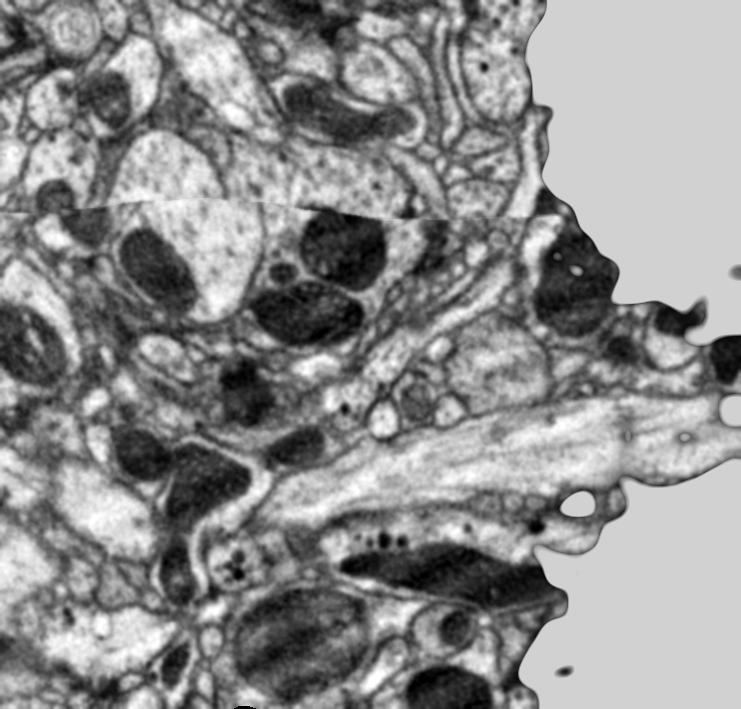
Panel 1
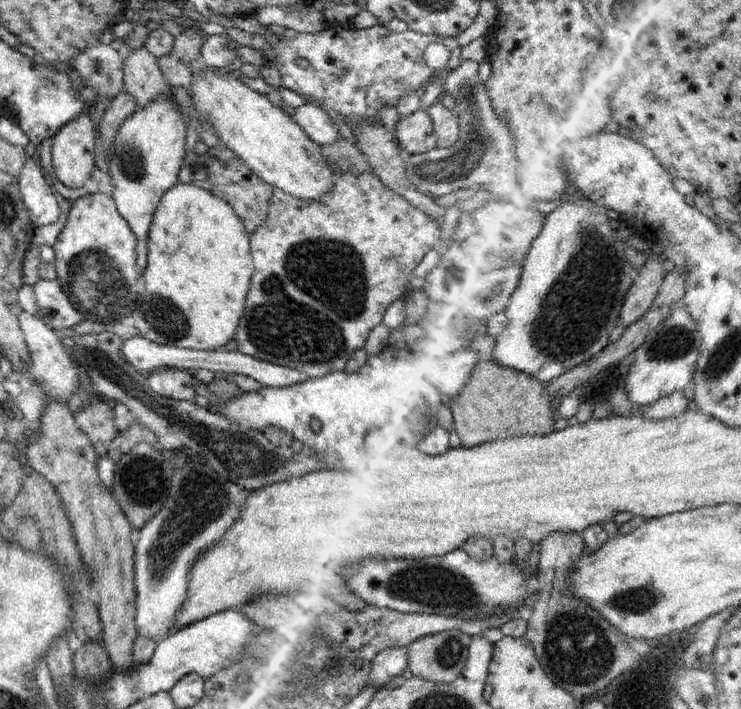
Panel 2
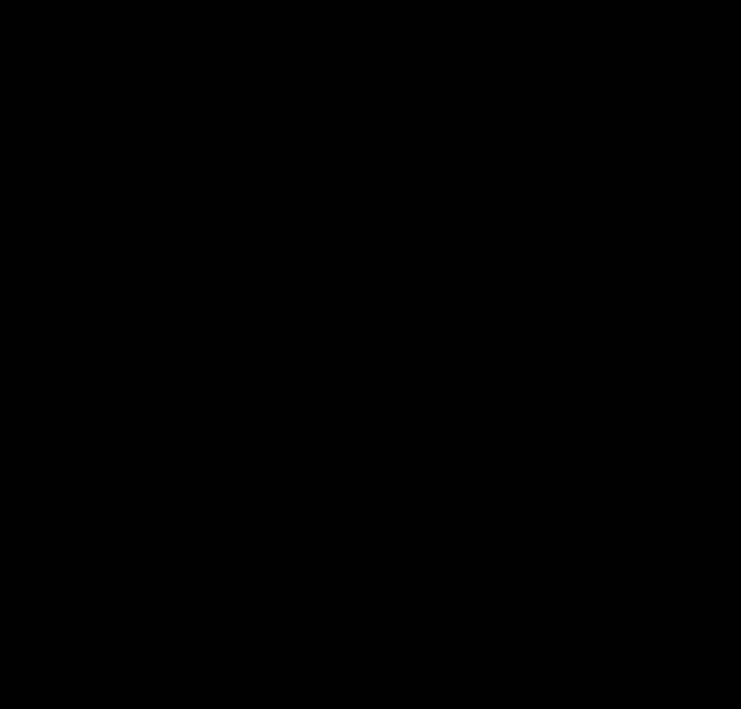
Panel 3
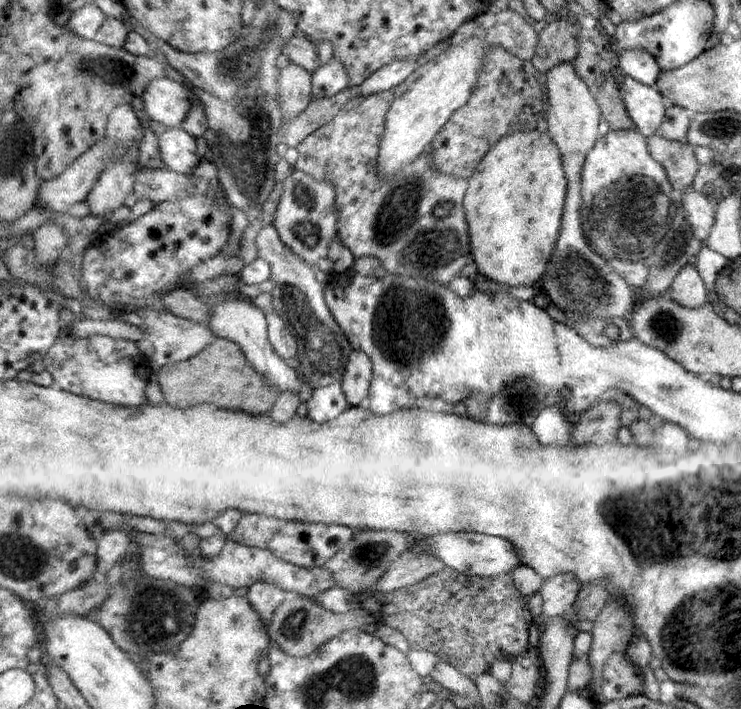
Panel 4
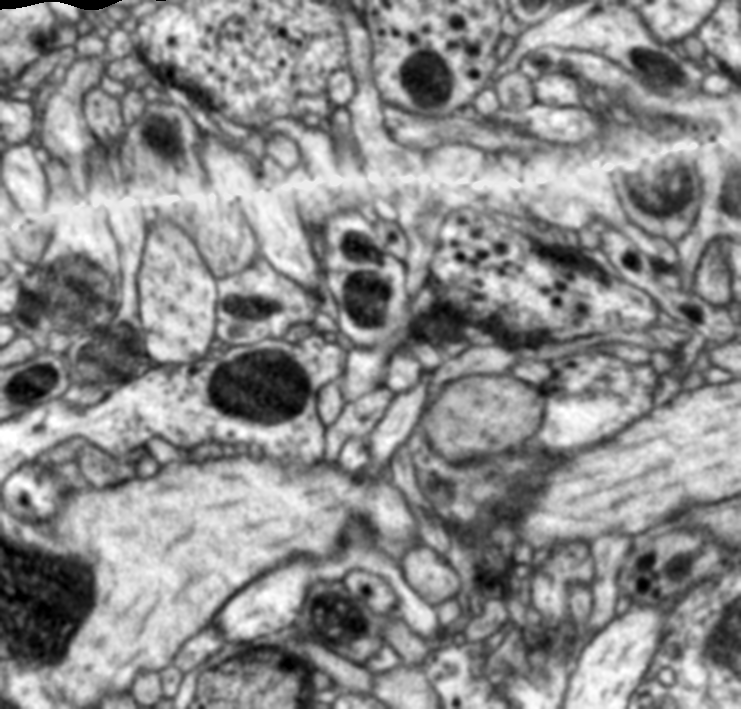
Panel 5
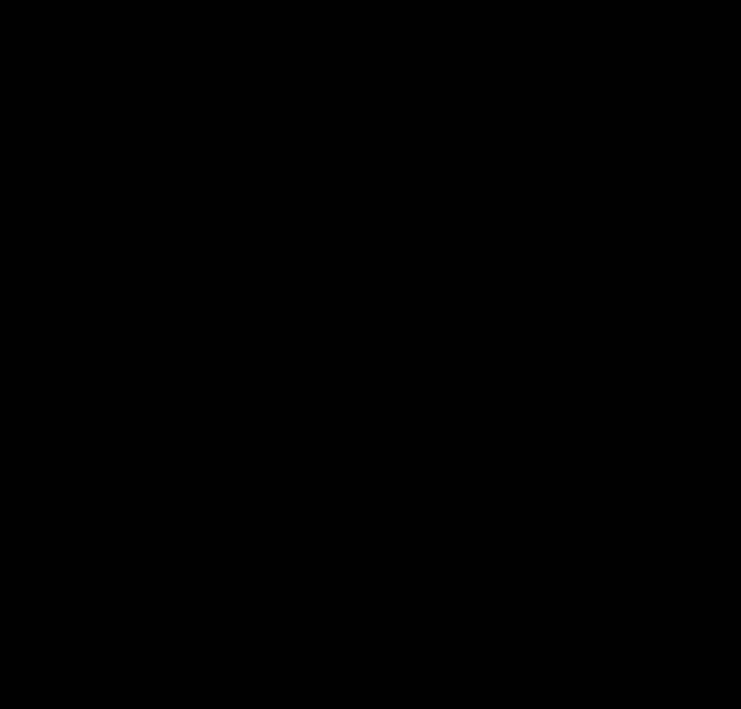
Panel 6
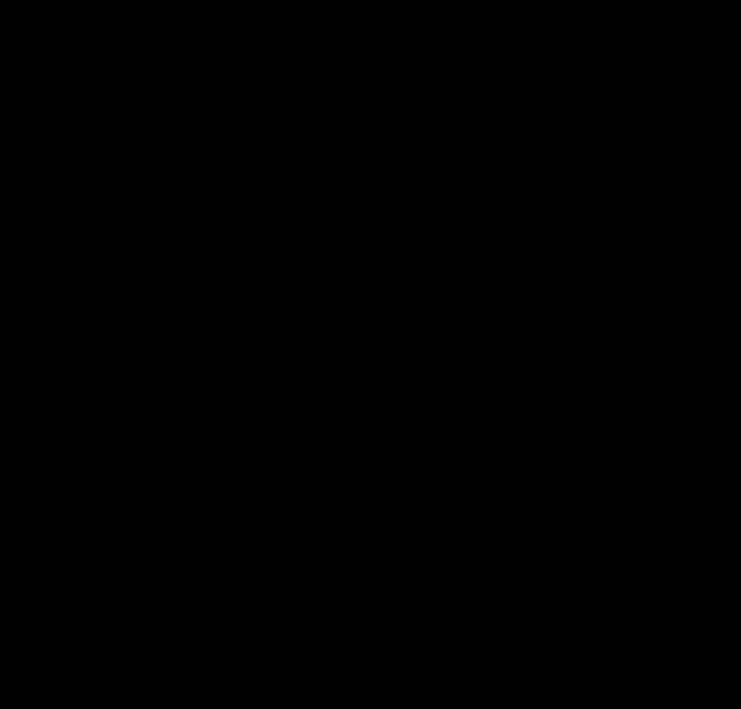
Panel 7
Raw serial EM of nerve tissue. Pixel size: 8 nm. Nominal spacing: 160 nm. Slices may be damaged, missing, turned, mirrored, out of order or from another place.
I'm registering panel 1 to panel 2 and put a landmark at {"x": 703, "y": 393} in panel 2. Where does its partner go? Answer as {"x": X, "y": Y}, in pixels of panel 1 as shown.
{"x": 720, "y": 368}

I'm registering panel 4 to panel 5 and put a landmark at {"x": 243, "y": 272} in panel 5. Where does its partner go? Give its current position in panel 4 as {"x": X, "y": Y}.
{"x": 431, "y": 186}

